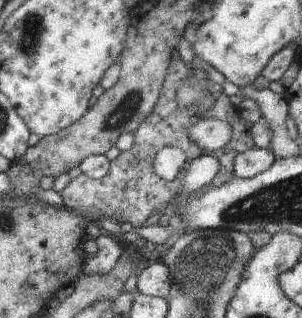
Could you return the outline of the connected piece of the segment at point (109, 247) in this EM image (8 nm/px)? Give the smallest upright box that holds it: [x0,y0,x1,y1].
[83,233,124,275]

